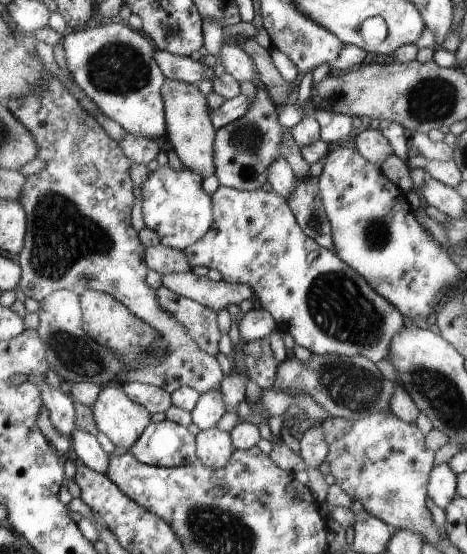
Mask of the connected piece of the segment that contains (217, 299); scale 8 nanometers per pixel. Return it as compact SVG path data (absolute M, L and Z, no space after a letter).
M192 271L162 276L163 285L173 293L203 303L212 310L223 310L229 304L239 305L243 300L259 302L256 291L244 283L213 282L208 277L196 276Z

